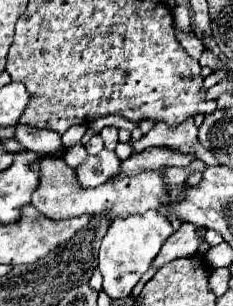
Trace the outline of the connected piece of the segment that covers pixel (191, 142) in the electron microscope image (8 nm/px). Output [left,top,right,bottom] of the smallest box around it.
[131,118,217,166]

